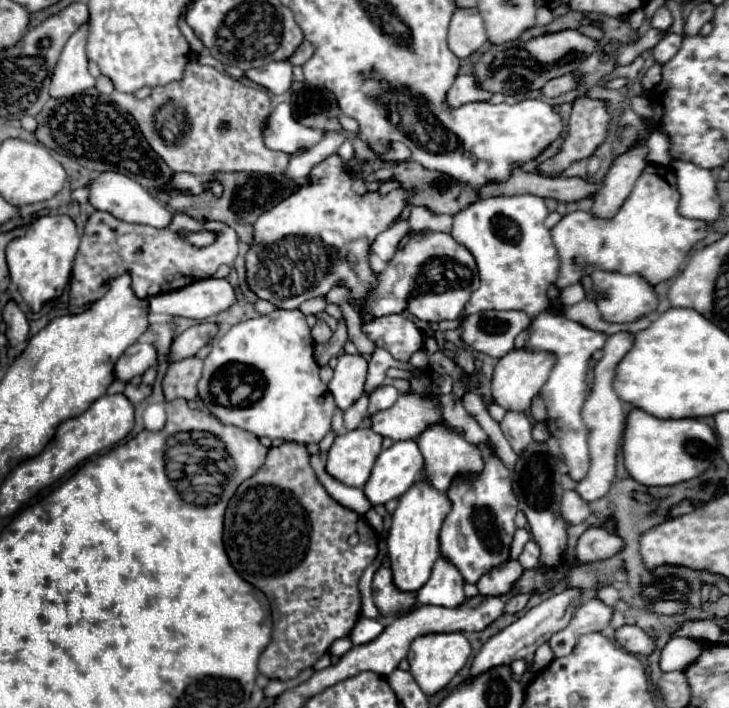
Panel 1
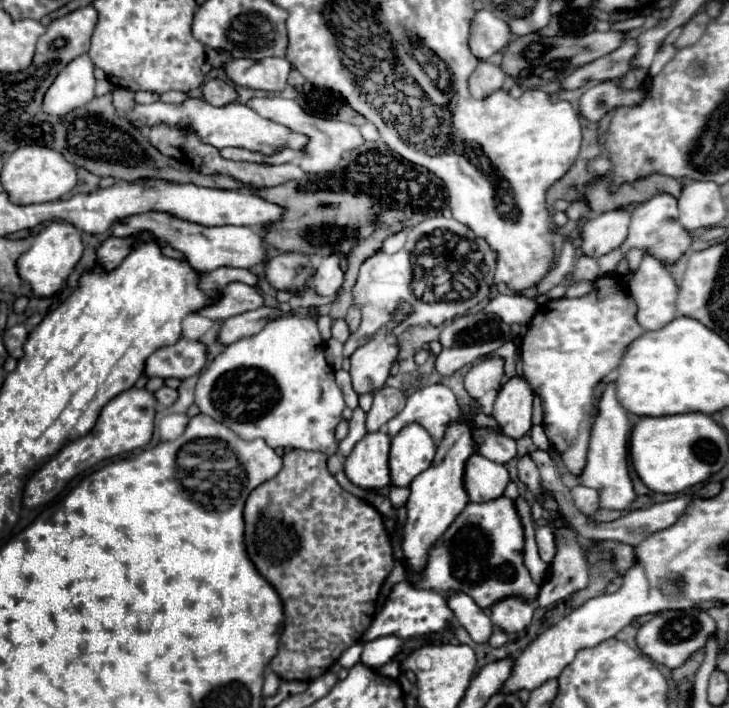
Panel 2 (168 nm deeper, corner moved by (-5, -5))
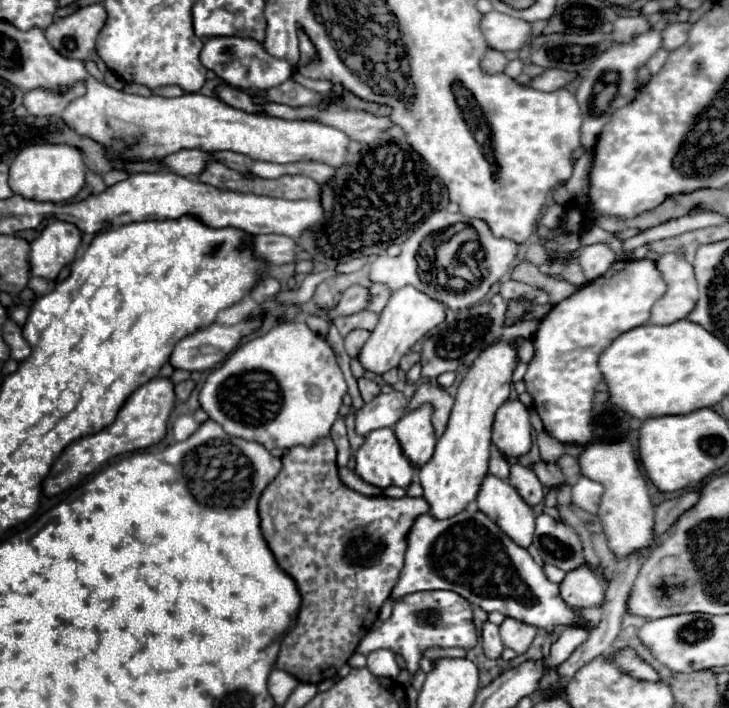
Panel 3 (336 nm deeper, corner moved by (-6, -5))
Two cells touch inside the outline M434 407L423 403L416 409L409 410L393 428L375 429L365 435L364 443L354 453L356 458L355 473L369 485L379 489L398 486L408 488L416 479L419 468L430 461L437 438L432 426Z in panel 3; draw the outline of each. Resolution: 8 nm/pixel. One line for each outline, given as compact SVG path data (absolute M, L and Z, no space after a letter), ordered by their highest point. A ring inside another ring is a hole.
M423 403L420 407L409 410L393 426L404 454L419 468L430 461L437 443L432 414L434 407L430 403Z
M383 427L365 435L364 443L354 455L356 458L355 473L369 485L374 485L381 490L391 486L408 488L419 472L419 467L412 464L404 454L393 428Z

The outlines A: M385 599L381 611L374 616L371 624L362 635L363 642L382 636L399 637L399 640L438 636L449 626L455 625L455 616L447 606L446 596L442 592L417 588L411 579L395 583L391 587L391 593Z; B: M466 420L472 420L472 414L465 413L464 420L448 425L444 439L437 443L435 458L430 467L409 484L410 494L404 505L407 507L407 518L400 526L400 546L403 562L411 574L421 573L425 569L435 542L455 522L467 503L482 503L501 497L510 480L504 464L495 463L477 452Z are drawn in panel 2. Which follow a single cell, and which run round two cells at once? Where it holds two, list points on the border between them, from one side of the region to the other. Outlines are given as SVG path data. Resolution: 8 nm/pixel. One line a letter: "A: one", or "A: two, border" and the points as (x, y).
A: one
B: two, border (476, 452), (473, 452), (466, 459), (462, 475), (464, 489), (470, 501)

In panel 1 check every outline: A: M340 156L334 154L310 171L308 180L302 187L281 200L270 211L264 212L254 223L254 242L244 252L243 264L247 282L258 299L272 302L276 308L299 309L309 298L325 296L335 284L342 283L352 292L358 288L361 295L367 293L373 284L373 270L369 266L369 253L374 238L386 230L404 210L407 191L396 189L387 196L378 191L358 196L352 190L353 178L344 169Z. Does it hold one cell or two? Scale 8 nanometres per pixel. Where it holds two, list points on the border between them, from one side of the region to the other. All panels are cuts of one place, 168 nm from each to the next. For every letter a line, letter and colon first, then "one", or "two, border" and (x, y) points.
A: one

